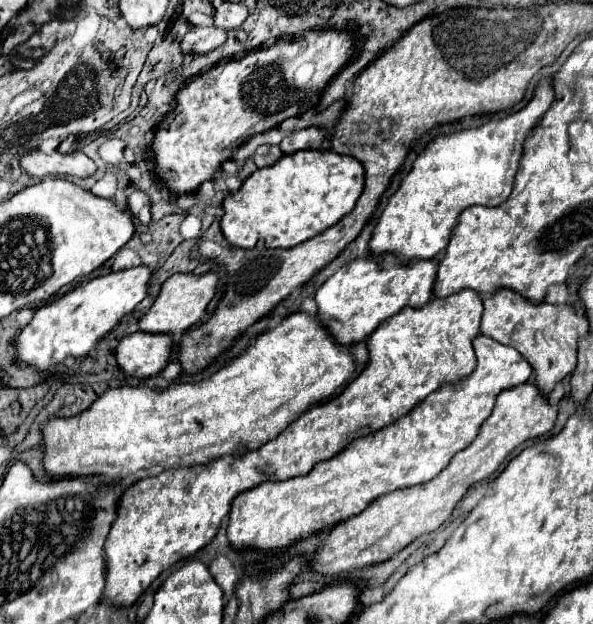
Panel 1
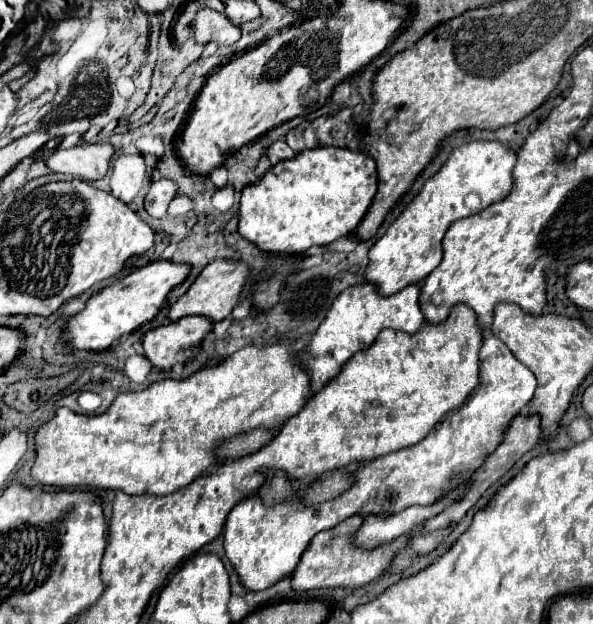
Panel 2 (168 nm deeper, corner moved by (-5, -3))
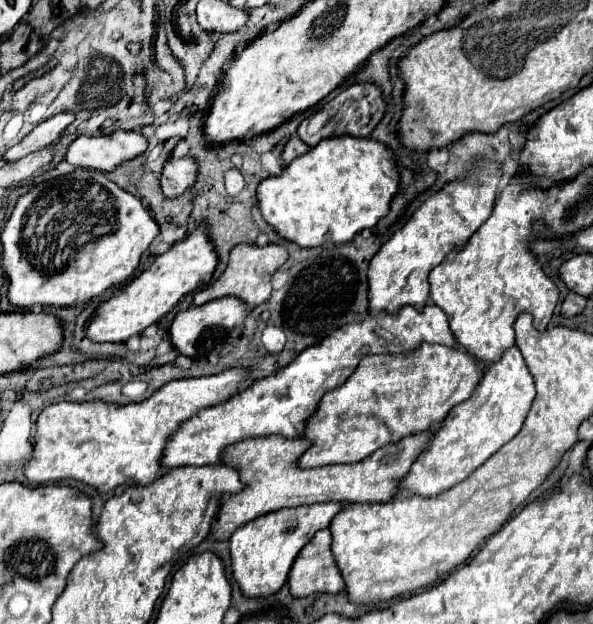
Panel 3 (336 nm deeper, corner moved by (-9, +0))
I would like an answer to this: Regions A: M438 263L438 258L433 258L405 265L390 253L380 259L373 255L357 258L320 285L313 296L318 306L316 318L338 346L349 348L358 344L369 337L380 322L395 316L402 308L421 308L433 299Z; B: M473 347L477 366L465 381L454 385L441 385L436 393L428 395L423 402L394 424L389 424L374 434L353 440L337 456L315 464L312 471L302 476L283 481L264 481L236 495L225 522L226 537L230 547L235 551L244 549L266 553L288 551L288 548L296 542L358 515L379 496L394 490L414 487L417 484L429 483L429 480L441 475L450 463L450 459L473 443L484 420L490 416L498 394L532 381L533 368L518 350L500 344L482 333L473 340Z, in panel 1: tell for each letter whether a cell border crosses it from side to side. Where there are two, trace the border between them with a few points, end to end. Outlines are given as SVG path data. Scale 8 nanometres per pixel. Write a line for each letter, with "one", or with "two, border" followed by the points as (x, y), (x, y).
A: one
B: one

